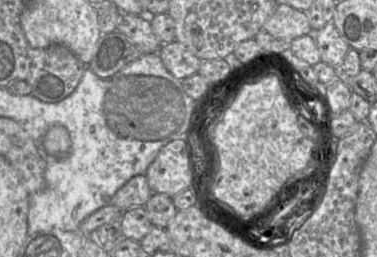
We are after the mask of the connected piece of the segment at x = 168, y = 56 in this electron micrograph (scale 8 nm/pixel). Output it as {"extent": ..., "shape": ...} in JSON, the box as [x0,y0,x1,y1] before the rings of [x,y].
{"extent":[158,41,203,79],"shape":[[[178,41],[163,44],[158,55],[166,69],[178,79],[196,74],[203,62]]]}

